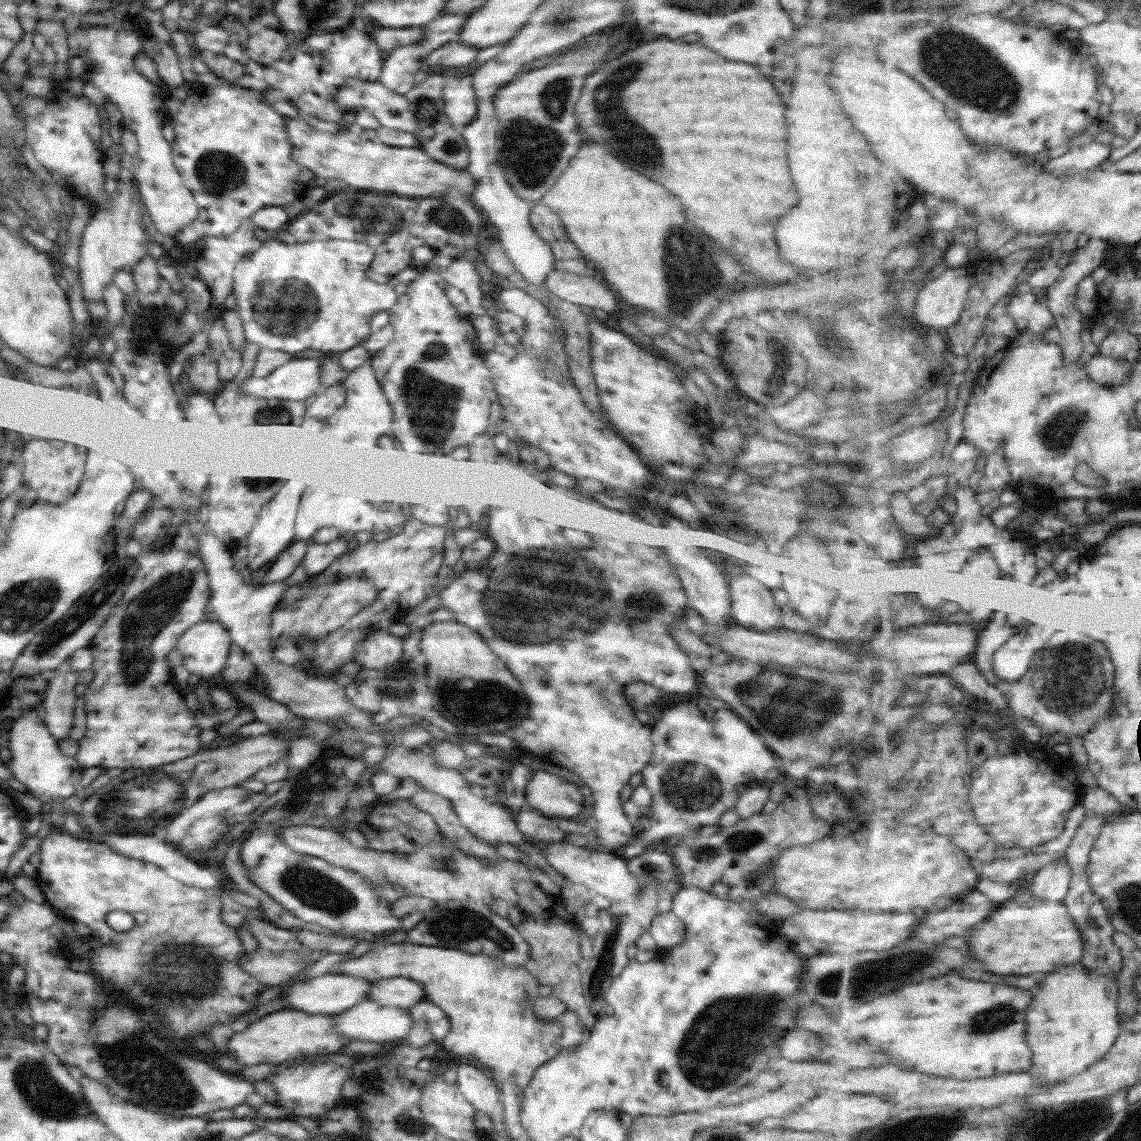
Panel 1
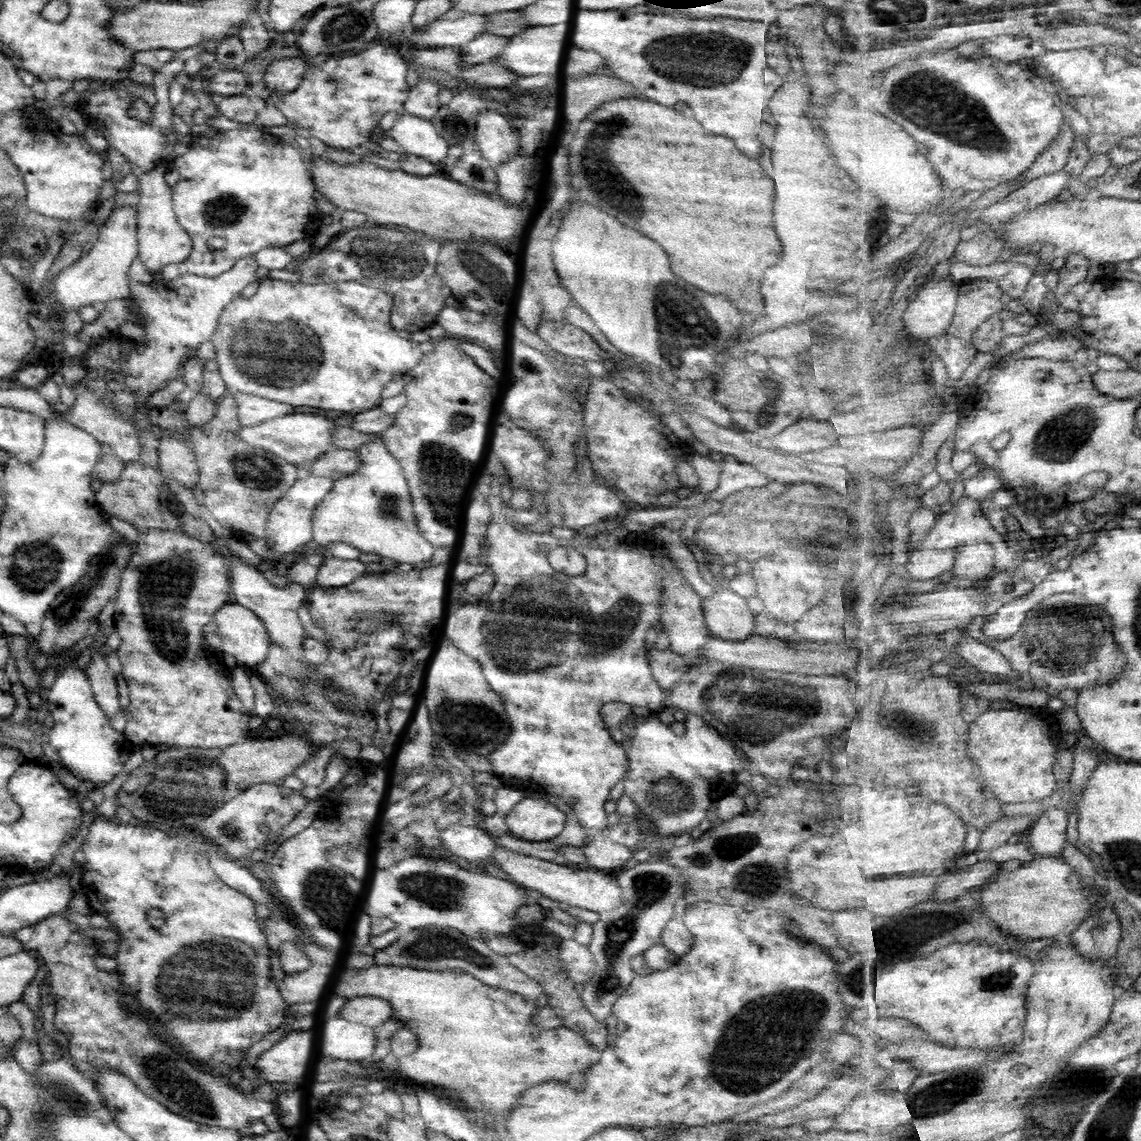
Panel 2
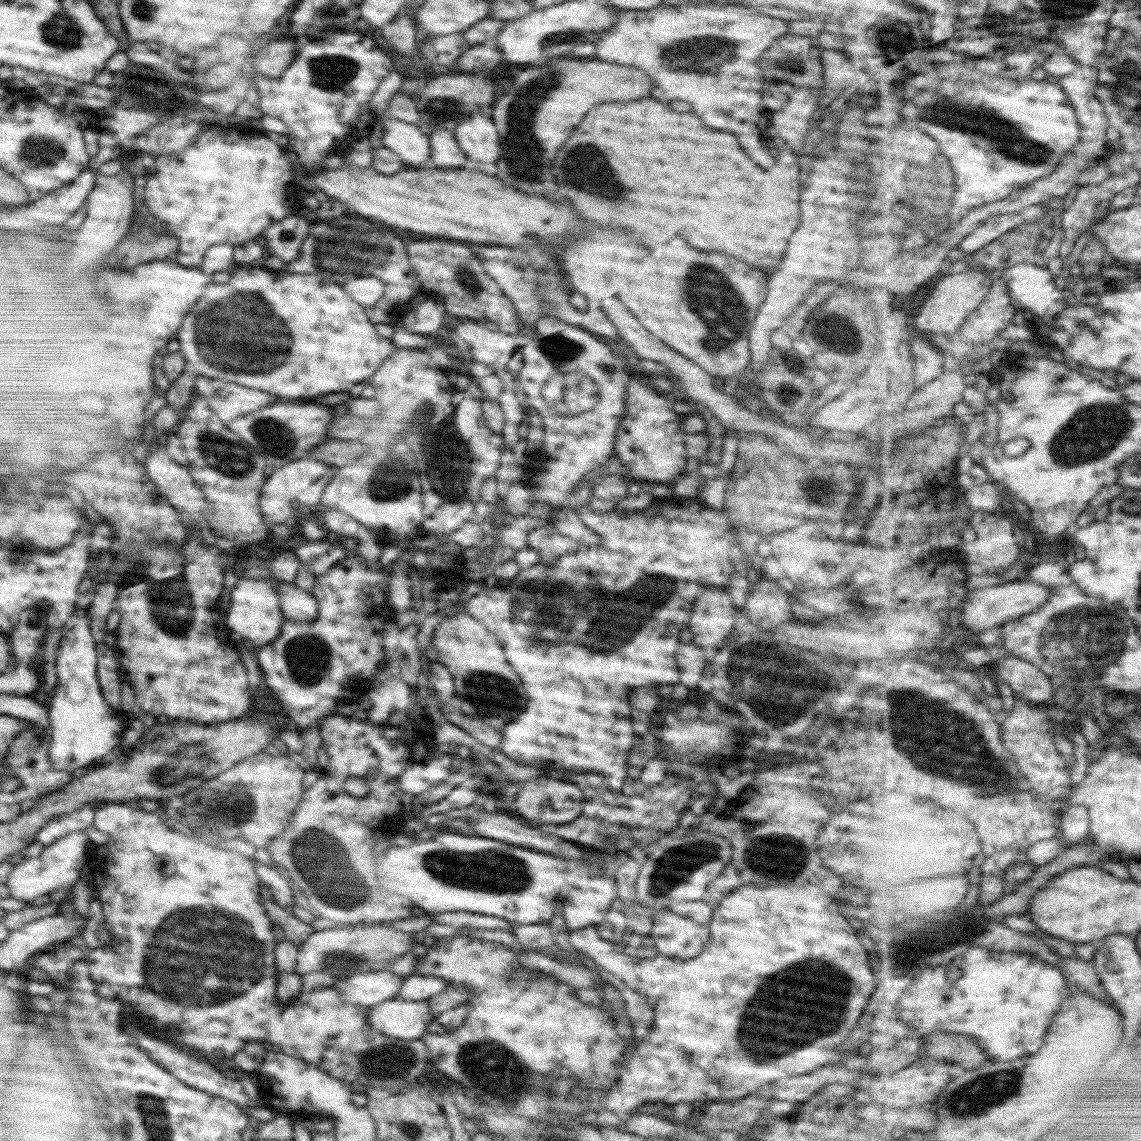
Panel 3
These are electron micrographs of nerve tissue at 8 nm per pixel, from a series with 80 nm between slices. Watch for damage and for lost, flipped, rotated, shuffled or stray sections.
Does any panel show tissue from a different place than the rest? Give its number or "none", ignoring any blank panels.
none

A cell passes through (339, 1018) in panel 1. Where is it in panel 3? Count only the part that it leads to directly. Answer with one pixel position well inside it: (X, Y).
(407, 1020)

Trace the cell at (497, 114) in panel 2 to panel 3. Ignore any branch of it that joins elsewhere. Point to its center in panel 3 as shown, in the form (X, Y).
(476, 138)

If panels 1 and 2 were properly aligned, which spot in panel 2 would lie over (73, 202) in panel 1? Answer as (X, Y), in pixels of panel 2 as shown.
(58, 247)

